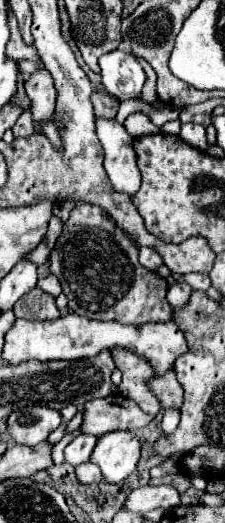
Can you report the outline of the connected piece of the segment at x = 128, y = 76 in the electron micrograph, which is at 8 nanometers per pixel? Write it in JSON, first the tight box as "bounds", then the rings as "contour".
{"bounds":[98,49,146,101],"contour":[[[124,49],[110,51],[102,55],[98,63],[102,69],[100,71],[102,85],[112,97],[126,101],[140,95],[142,85],[146,81],[146,73],[130,51],[124,51]]]}

